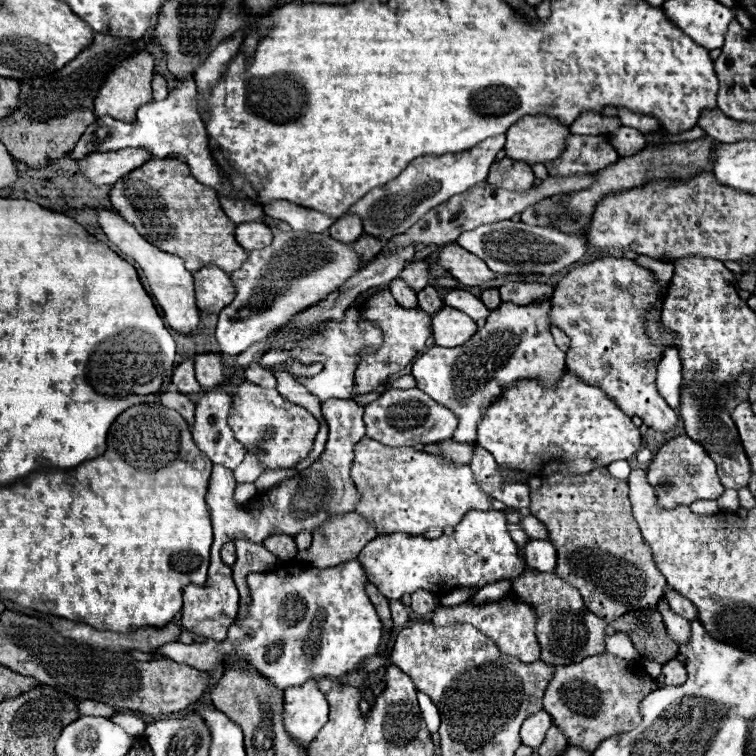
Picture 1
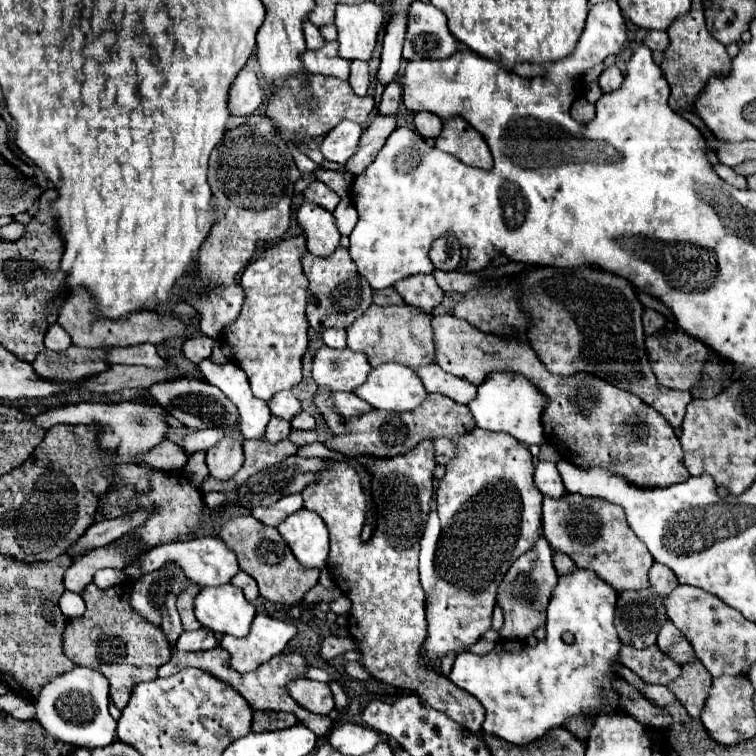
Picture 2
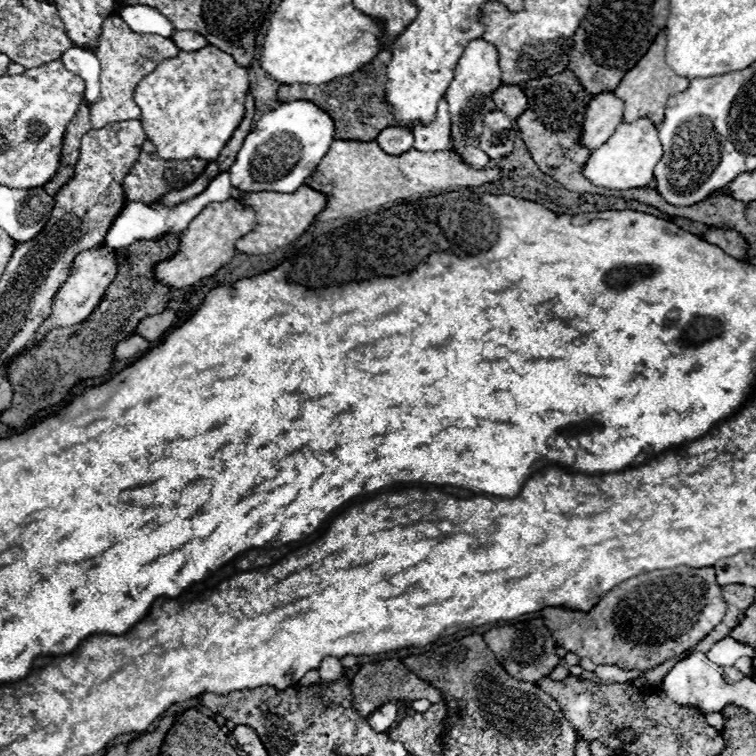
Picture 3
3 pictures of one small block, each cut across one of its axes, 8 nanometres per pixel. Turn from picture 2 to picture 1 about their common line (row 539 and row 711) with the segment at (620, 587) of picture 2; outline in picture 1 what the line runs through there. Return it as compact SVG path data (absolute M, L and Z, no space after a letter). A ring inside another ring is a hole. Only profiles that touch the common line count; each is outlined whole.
M598 654L580 664L554 668L554 676L544 692L544 710L564 732L570 746L594 752L602 740L634 730L640 724L638 704L656 688L658 684L644 672L640 662L630 662L628 668L624 658Z

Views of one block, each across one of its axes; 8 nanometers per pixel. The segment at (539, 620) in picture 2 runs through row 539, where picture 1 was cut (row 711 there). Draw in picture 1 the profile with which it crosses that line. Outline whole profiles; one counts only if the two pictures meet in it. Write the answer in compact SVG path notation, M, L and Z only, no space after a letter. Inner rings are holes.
M544 710L532 714L522 724L522 730L520 730L522 744L530 746L530 748L540 748L540 744L544 742L544 736L546 736L550 726L552 726L552 718Z

